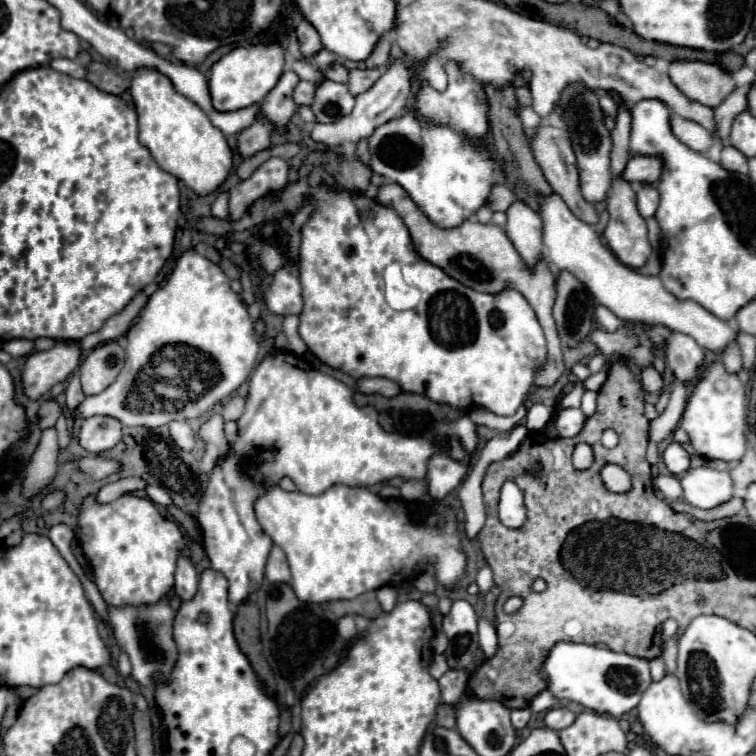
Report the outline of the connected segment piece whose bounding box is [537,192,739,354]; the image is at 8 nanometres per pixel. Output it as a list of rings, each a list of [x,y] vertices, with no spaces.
[[[537,194],[539,204],[539,216],[543,222],[543,254],[547,260],[557,266],[559,270],[567,270],[583,282],[593,298],[609,308],[615,316],[623,320],[637,320],[647,324],[663,324],[669,326],[675,332],[687,334],[699,342],[701,348],[711,350],[715,354],[723,354],[731,342],[737,340],[737,330],[729,322],[723,322],[721,318],[715,318],[709,310],[703,310],[697,302],[691,300],[677,300],[671,292],[665,290],[665,286],[659,282],[657,276],[643,276],[633,268],[623,266],[613,252],[601,242],[601,238],[595,234],[593,226],[585,224],[583,220],[575,218],[567,204],[559,198],[559,194]]]

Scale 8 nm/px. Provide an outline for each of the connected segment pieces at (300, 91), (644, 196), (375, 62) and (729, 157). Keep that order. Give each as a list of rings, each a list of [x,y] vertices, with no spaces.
[[[301,80],[301,82],[295,86],[295,90],[293,90],[293,100],[295,100],[297,104],[309,106],[311,100],[313,100],[313,92],[315,92],[315,84]]]
[[[635,186],[637,192],[637,208],[643,218],[649,218],[655,214],[659,206],[659,192],[655,186]]]
[[[383,36],[379,38],[379,42],[375,44],[375,50],[369,54],[369,58],[365,60],[367,68],[383,68],[389,62],[389,40]]]
[[[723,146],[721,150],[721,166],[725,170],[731,170],[731,172],[739,172],[739,174],[747,174],[749,168],[747,168],[747,158],[733,146]]]

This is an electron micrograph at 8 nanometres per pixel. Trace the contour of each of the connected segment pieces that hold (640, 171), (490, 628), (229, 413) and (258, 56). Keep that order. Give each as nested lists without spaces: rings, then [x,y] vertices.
[[[641,154],[631,156],[623,178],[629,182],[657,182],[663,172],[663,158],[643,158]]]
[[[485,618],[479,620],[479,638],[481,638],[479,644],[485,652],[485,658],[491,658],[497,650],[497,634],[495,634],[495,626]]]
[[[233,396],[223,404],[221,414],[223,414],[225,420],[237,420],[243,414],[243,408],[245,408],[245,398],[243,396]]]
[[[277,42],[271,44],[253,44],[249,48],[235,48],[227,56],[223,56],[217,64],[213,64],[209,74],[209,92],[213,98],[213,106],[221,112],[239,110],[261,102],[269,90],[275,88],[283,74],[285,66],[285,48]]]

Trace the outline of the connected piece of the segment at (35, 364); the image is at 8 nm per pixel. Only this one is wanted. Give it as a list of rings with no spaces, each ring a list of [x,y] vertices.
[[[57,340],[49,350],[33,352],[23,368],[25,394],[39,398],[53,384],[65,380],[77,368],[81,352],[81,344],[75,340]]]

